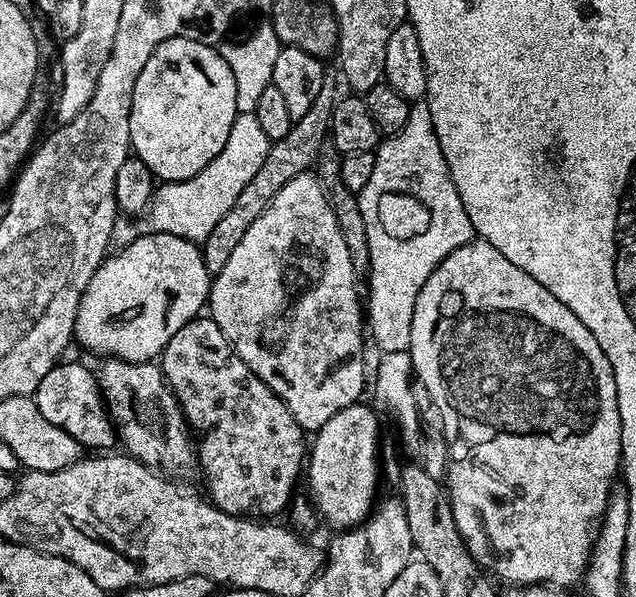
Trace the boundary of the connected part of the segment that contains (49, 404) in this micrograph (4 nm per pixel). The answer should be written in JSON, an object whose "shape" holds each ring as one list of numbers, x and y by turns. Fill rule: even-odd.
{"shape":[[64,363,55,364,50,374,38,382,34,393,38,410,42,410,42,415,54,422,54,426,62,426,62,430,66,430,66,434,70,434,70,438,77,440,85,449,108,450,104,448,117,443,116,425,108,415,97,373,93,369,91,372,84,364]]}

